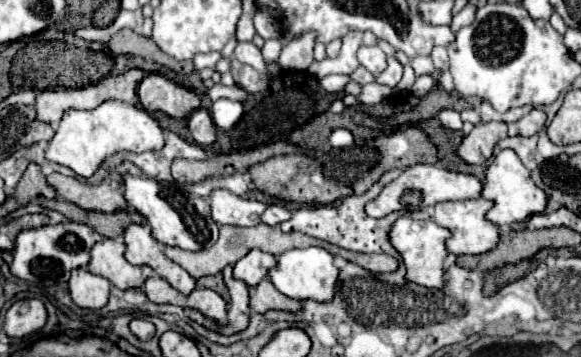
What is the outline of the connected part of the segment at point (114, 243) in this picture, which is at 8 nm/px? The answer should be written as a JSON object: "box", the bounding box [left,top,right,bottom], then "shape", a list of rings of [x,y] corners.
{"box":[89,237,155,289],"shape":[[[123,237],[103,239],[91,249],[89,271],[101,277],[107,277],[119,289],[139,289],[149,277],[155,277],[155,271],[147,265],[137,267],[125,259]]]}

